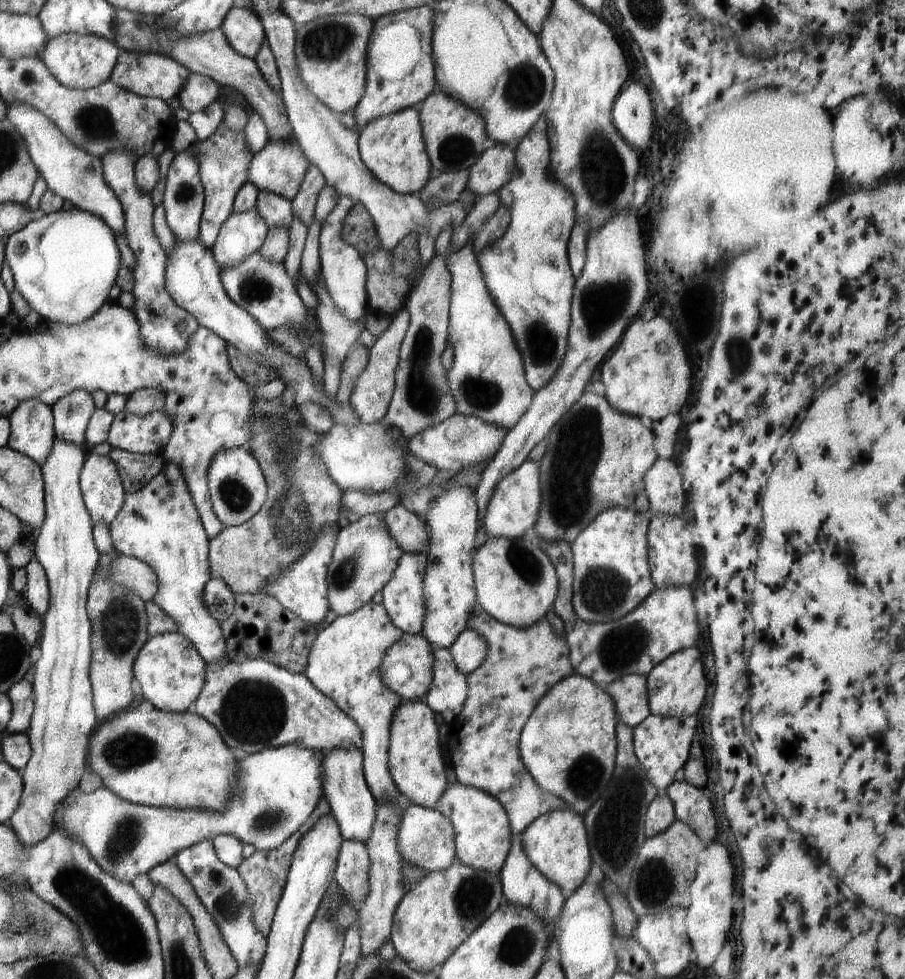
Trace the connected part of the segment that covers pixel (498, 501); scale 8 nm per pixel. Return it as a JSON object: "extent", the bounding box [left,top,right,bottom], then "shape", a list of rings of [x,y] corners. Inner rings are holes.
{"extent":[484,459,540,538],"shape":[[[526,459],[520,468],[512,471],[506,478],[502,478],[486,506],[484,514],[484,530],[494,538],[522,538],[532,530],[538,520],[540,512],[540,462]]]}

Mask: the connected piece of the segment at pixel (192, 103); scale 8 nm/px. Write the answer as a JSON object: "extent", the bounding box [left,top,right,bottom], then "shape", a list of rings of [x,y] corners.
{"extent":[179,72,219,112],"shape":[[[190,72],[188,80],[184,82],[182,90],[179,93],[181,107],[188,112],[198,112],[208,108],[208,104],[212,104],[218,98],[219,86],[208,76]]]}

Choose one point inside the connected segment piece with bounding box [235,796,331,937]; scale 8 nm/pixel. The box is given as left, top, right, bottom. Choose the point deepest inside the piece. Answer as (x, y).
(265, 873)

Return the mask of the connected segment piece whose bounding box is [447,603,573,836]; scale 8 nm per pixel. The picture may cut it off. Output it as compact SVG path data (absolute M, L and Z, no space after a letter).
M478 603L474 604L472 614L468 618L467 628L472 628L486 640L488 654L478 670L467 674L468 698L464 702L464 708L452 722L447 723L453 742L452 768L454 768L456 782L462 786L472 786L476 790L483 790L504 806L509 818L511 834L518 836L539 816L567 808L565 802L562 802L552 792L543 791L528 774L528 770L520 758L519 738L524 723L544 694L556 682L564 680L564 677L573 673L568 643L552 630L546 617L530 628L514 628L514 626L508 626L508 624L492 618Z

